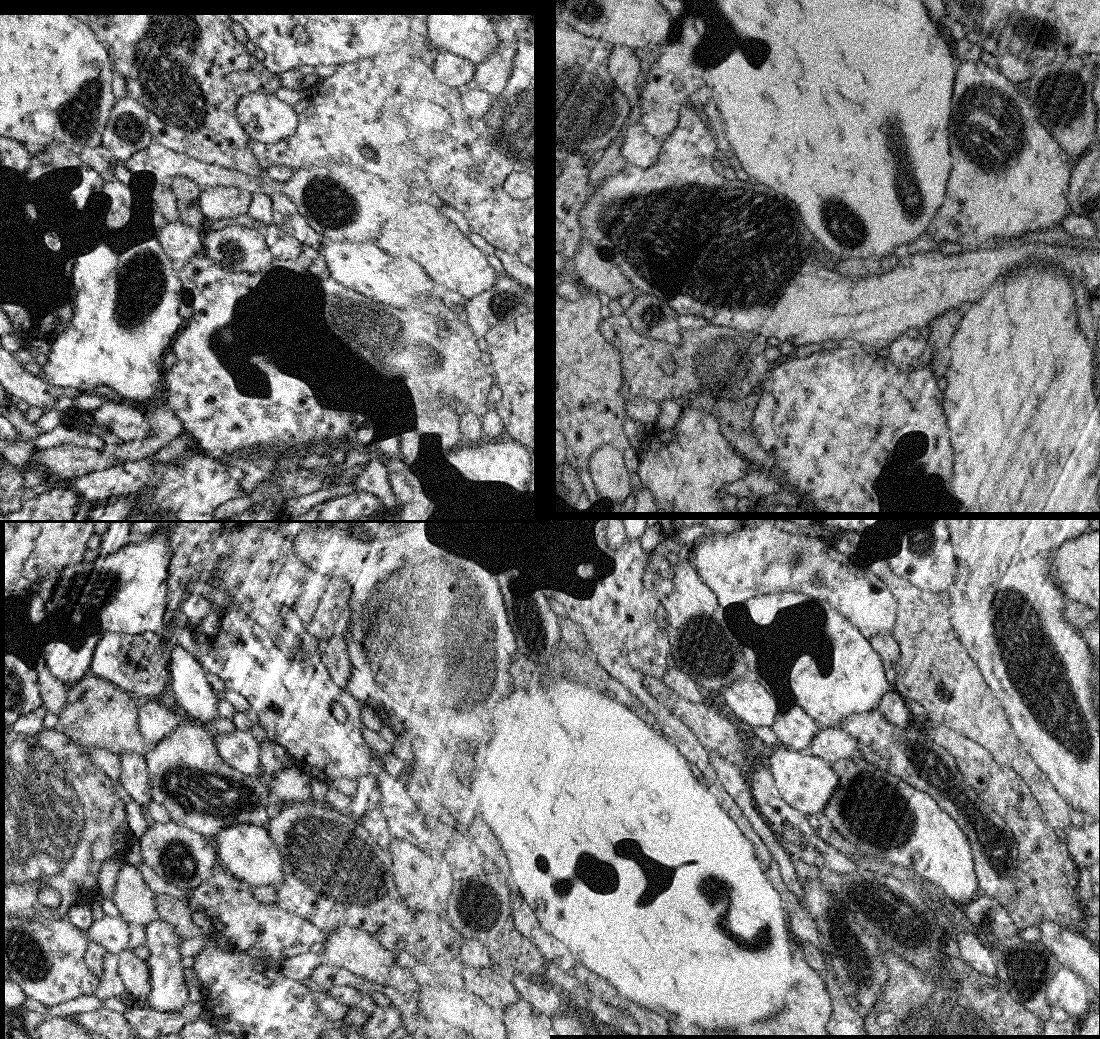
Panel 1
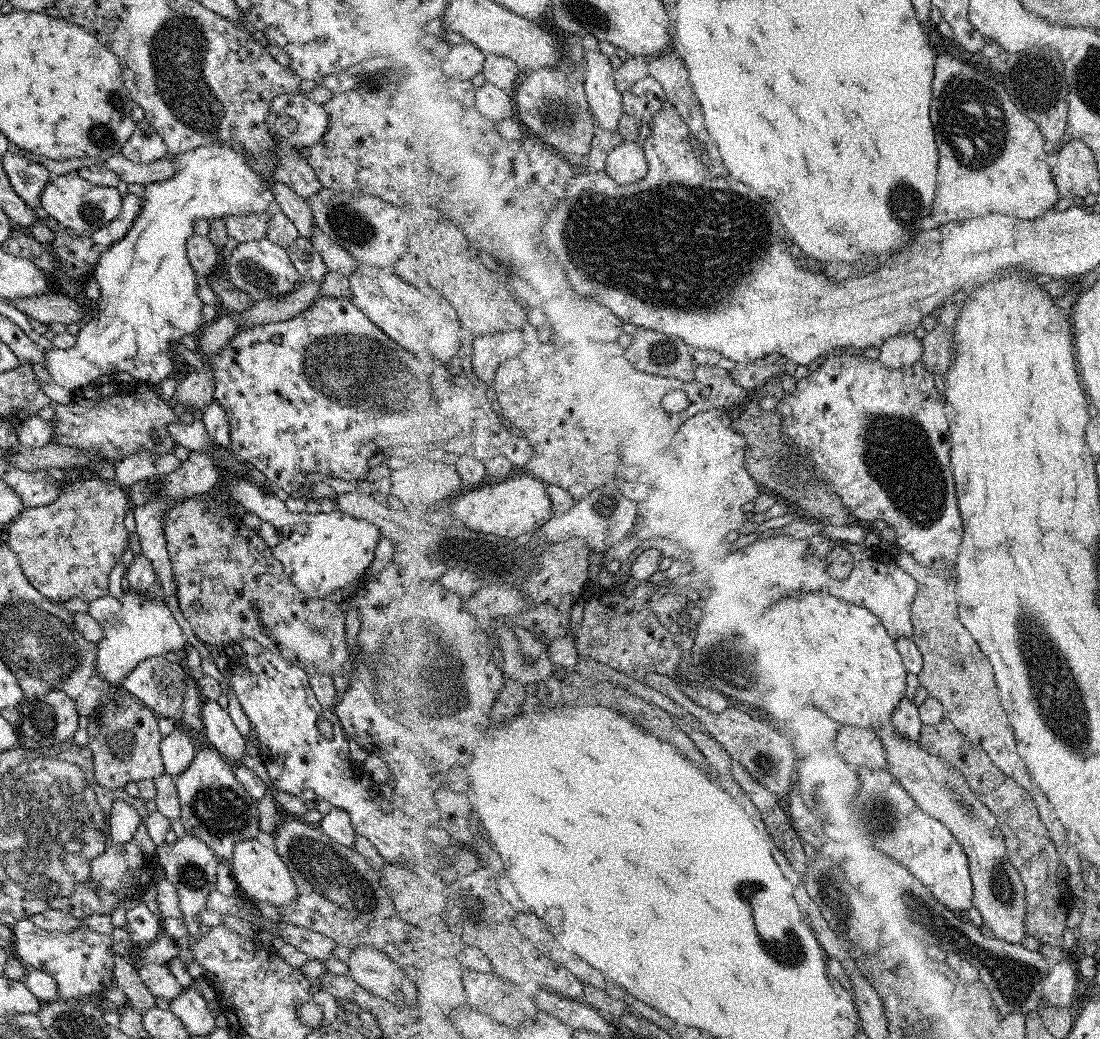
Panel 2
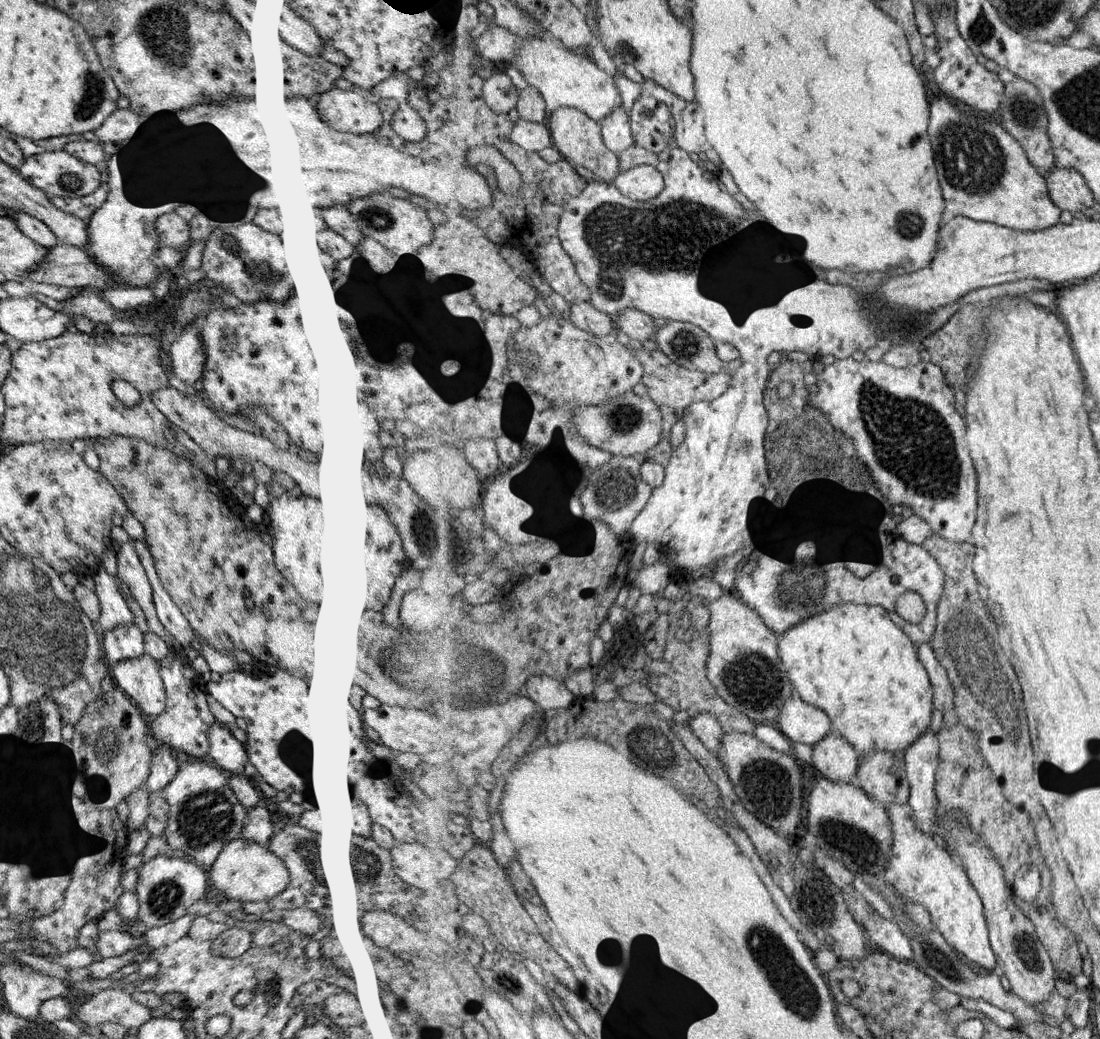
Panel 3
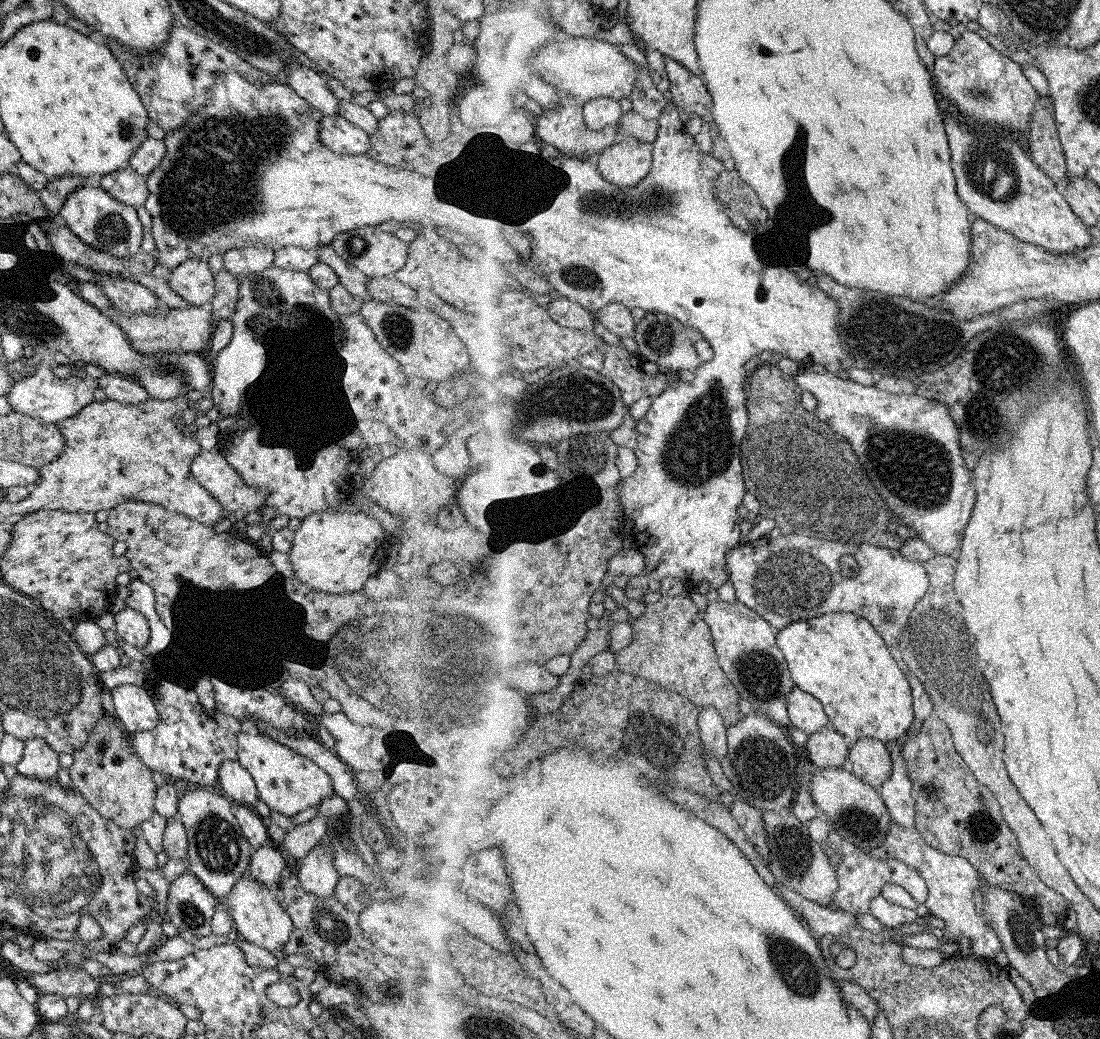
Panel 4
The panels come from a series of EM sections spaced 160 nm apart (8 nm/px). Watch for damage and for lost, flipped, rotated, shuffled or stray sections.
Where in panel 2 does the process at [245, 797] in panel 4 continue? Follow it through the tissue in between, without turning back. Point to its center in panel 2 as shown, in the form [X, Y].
[219, 731]

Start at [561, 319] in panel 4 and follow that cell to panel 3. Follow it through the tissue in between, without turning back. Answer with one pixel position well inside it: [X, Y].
[586, 317]

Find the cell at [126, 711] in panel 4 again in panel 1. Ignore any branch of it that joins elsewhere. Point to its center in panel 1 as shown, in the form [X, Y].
[139, 668]

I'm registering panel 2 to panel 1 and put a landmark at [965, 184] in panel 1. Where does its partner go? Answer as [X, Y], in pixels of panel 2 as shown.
[949, 162]

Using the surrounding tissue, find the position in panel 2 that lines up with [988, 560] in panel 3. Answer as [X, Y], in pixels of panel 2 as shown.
[972, 577]

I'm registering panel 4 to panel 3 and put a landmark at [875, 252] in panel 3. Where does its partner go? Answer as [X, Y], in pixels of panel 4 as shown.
[880, 251]

